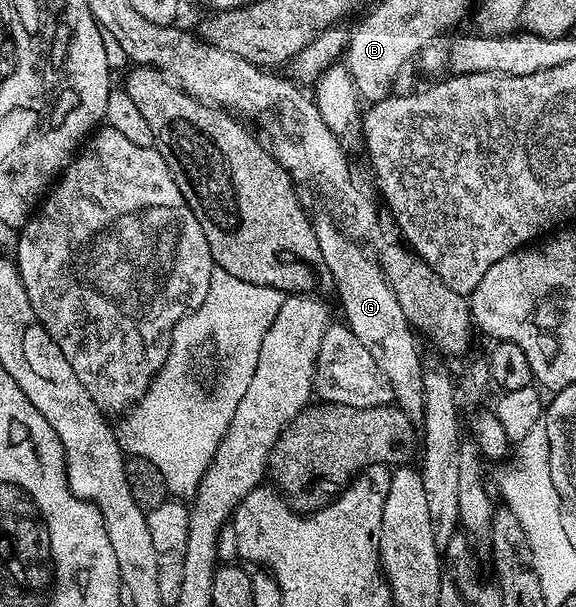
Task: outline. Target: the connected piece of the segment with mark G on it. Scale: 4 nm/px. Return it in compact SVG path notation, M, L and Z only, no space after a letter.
M333 219L314 220L314 233L316 242L320 242L320 254L324 254L324 262L334 279L334 288L338 292L338 300L342 303L344 323L351 332L360 338L361 345L372 354L373 361L383 372L384 378L390 383L393 392L393 403L408 414L411 420L421 421L424 412L424 378L422 377L424 362L418 353L418 344L414 341L415 329L408 322L404 310L400 310L400 302L396 302L396 294L392 286L386 281L382 266L373 255L370 256L361 248L363 245L357 239L351 238Z

